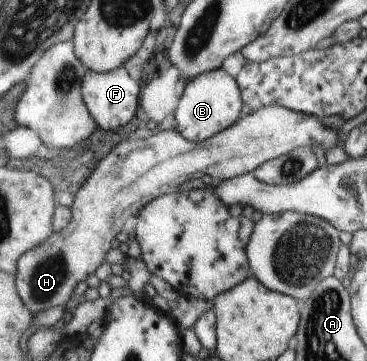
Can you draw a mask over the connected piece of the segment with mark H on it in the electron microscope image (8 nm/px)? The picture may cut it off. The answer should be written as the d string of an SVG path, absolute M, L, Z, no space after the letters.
M273 105L253 111L242 117L226 131L203 142L193 142L185 138L176 128L161 131L146 139L130 138L117 145L108 157L105 157L89 176L88 181L78 190L72 205L73 218L68 227L54 232L42 245L31 249L17 263L17 288L22 301L33 311L34 315L48 309L66 305L76 291L80 281L86 281L98 271L104 263L108 251L114 245L114 239L120 231L128 231L136 217L151 201L172 193L186 181L210 176L213 181L236 178L253 172L267 161L292 152L296 148L312 148L322 145L324 151L336 147L340 141L340 131L326 127L322 119L293 109Z

